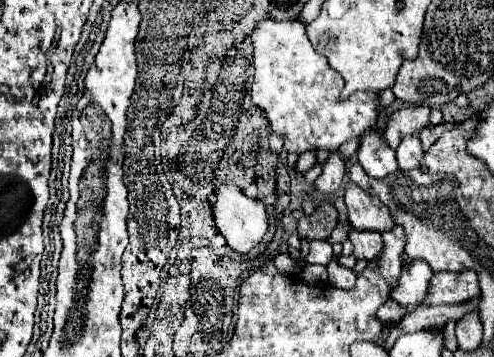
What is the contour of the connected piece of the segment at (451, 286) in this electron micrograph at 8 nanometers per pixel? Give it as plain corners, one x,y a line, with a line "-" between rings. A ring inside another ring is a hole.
472,269
462,273
434,273
424,305
460,305
478,297
478,275

